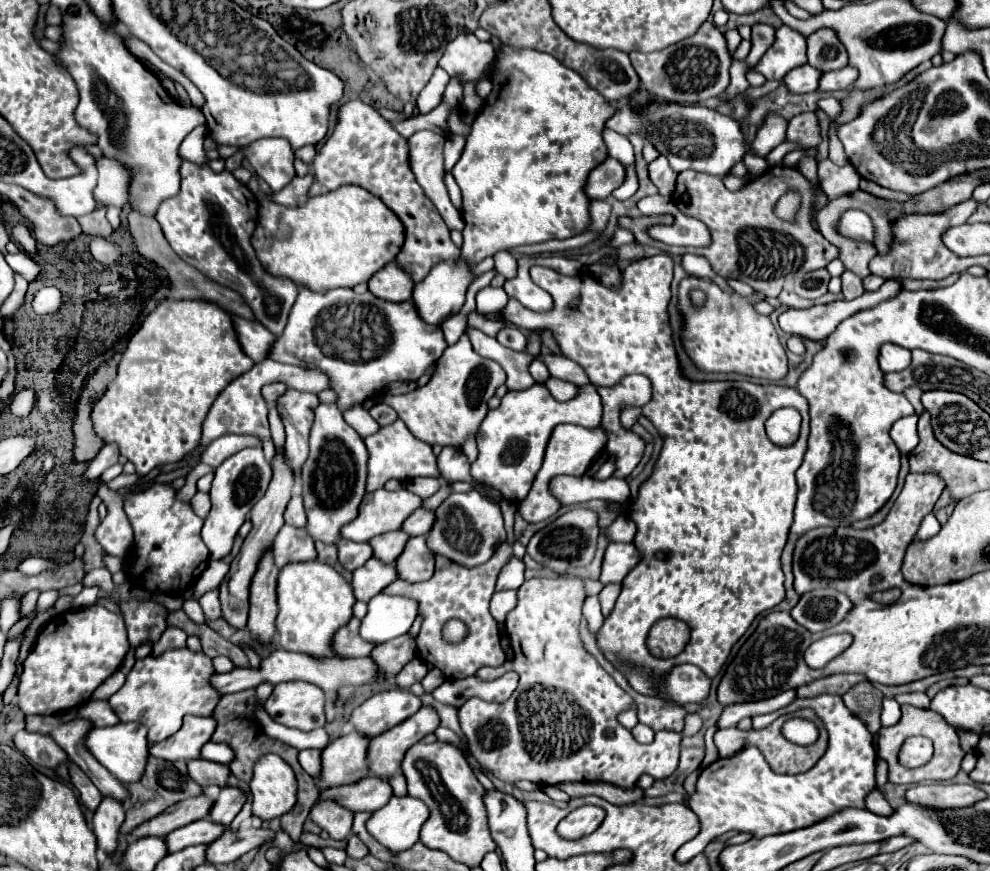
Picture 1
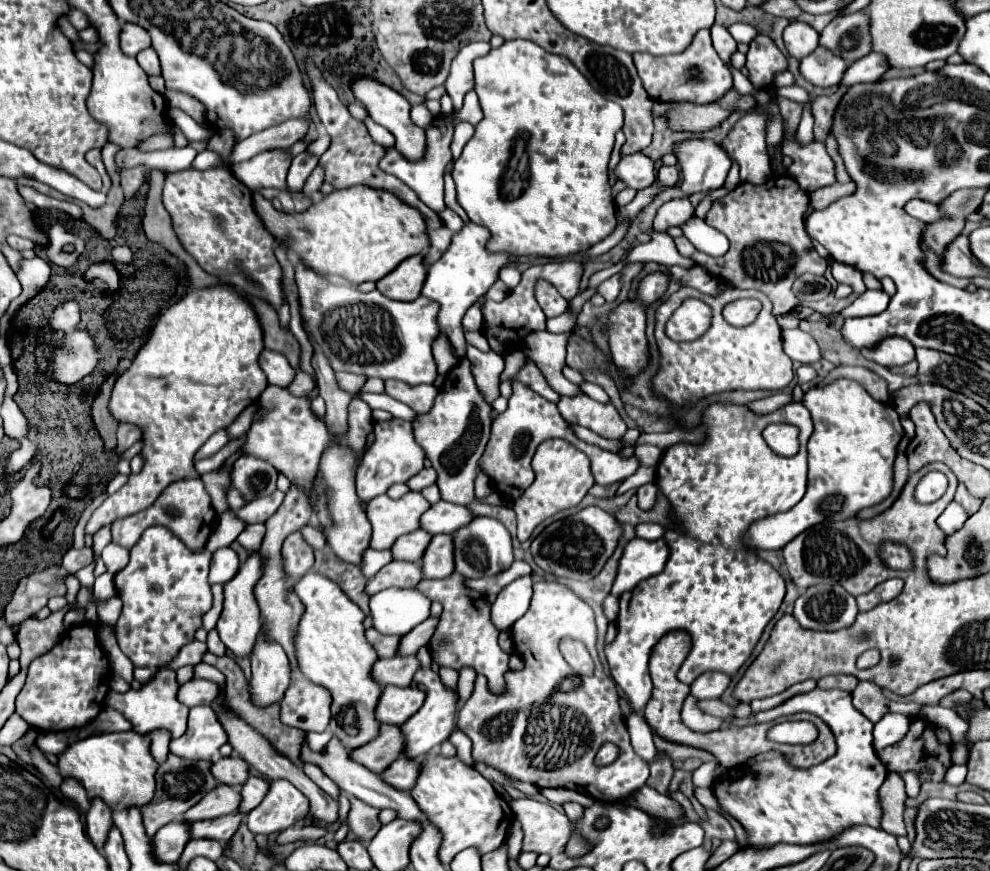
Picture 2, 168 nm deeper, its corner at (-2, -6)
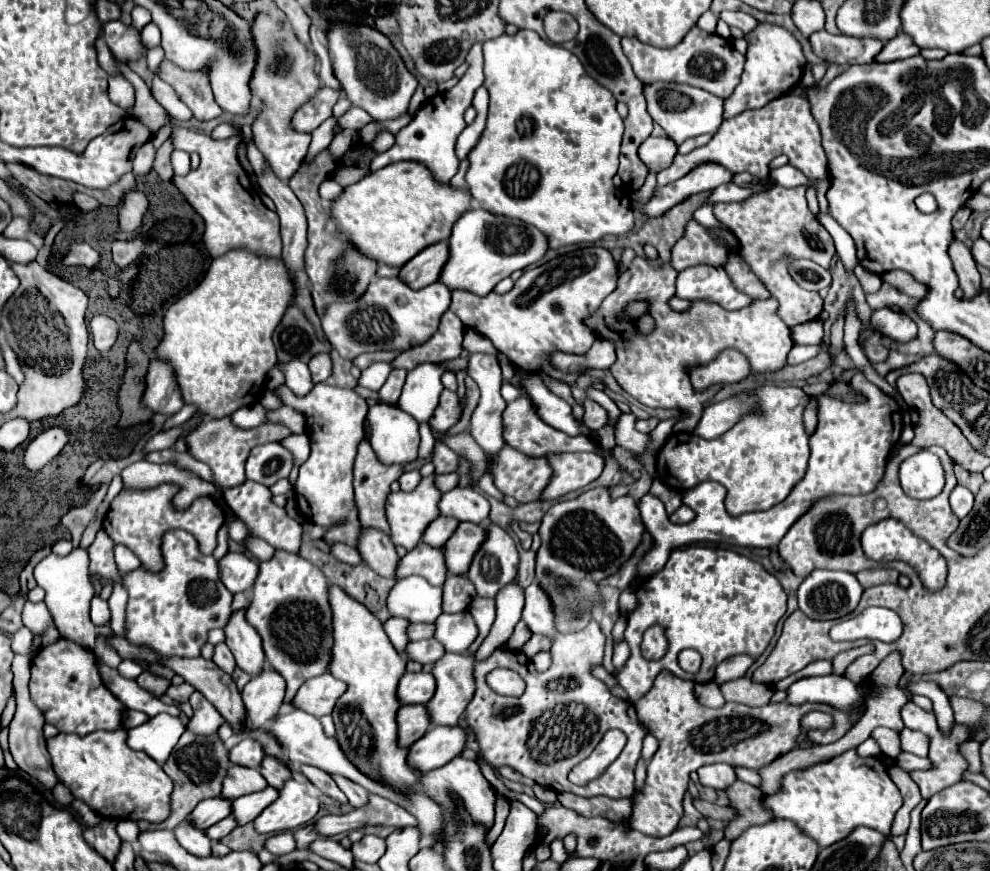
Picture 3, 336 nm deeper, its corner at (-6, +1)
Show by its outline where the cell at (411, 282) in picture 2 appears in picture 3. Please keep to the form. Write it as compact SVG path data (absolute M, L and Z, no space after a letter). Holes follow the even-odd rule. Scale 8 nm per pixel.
M438 242L434 246L424 248L400 268L398 278L404 284L408 284L412 290L426 288L428 284L438 280L438 272L442 270L442 264L446 262L446 252L448 252L446 242Z

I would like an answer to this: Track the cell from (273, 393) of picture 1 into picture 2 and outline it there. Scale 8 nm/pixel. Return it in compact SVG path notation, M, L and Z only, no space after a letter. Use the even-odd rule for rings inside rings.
M298 371L296 373L296 379L292 381L292 385L288 387L288 391L292 393L292 395L308 395L312 389L314 389L314 379L312 379L312 375L308 375L308 373L304 373L304 371Z

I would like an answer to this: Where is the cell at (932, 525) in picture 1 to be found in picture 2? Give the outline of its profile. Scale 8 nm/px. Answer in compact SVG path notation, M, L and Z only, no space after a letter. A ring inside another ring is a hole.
M952 501L946 507L946 511L938 517L938 527L942 531L946 531L948 535L952 535L952 533L956 533L966 523L966 519L968 519L968 511L960 503Z

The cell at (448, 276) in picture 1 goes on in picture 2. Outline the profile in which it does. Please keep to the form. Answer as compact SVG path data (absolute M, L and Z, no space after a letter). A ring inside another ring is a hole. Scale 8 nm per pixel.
M466 223L458 233L454 233L450 247L446 249L446 253L442 253L442 259L430 265L426 283L422 287L424 297L440 303L440 313L438 313L440 331L450 337L460 361L464 359L464 353L466 353L466 339L464 339L462 323L460 323L464 313L480 297L484 297L486 291L496 283L502 267L518 261L516 255L506 255L506 251L498 251L498 253L486 251L488 239L490 239L490 231L486 231L486 227L476 225L476 223Z

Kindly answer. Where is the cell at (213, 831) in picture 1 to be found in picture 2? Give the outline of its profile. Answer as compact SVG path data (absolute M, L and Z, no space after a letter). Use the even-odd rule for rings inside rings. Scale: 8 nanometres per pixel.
M230 813L230 815L222 815L218 819L204 819L204 821L194 821L192 823L192 839L218 839L220 843L226 843L240 827L240 823L244 821L248 813Z

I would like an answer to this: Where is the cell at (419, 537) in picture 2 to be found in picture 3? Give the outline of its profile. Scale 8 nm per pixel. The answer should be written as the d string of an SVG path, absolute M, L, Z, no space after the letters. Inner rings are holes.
M438 516L438 518L432 520L430 526L424 530L422 542L424 542L424 544L430 544L430 546L434 546L434 548L440 548L440 546L444 546L444 542L452 536L454 526L458 526L458 520L448 518L448 516Z

